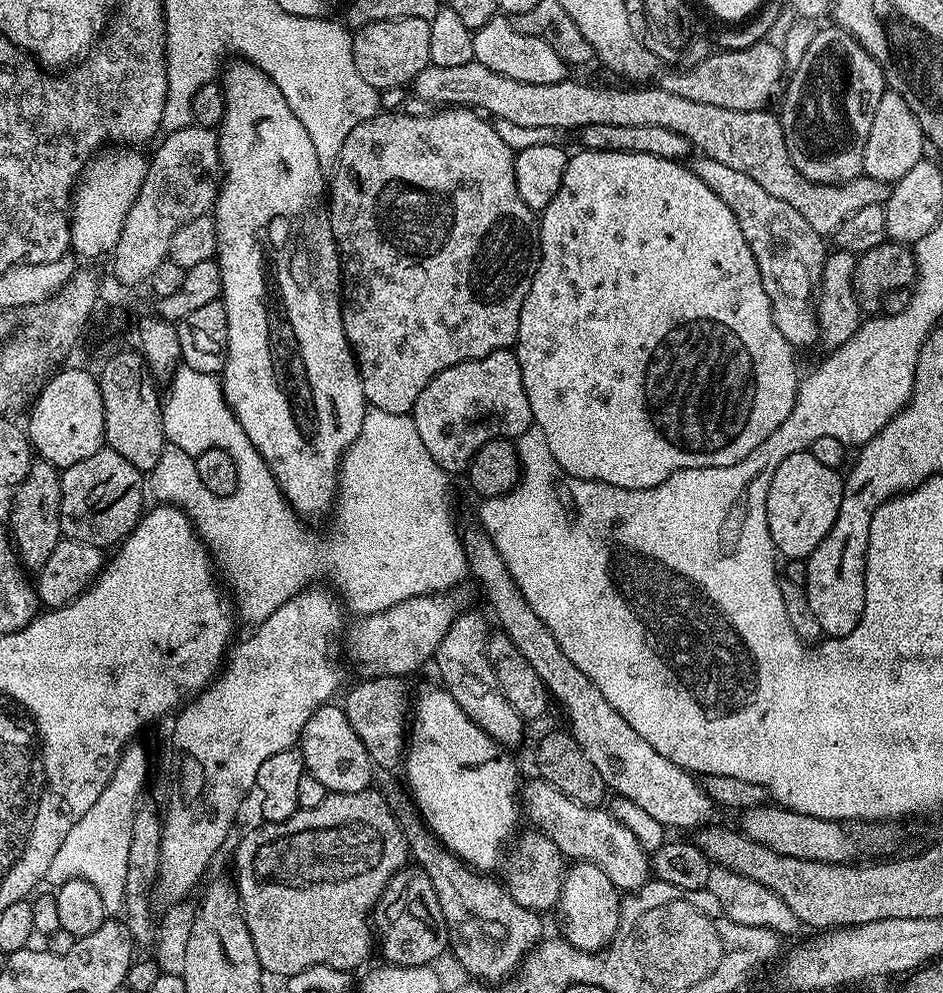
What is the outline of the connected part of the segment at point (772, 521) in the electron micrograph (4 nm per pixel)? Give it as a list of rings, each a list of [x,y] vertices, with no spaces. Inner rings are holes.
[[[812,451],[795,452],[774,470],[770,494],[766,494],[766,518],[770,538],[777,553],[788,560],[804,560],[816,549],[818,542],[830,534],[834,518],[842,506],[844,480],[837,469],[822,466]]]

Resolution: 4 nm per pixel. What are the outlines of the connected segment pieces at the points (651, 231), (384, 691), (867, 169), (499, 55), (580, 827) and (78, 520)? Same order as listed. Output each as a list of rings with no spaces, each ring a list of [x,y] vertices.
[[[580,150],[577,156],[569,155],[568,165],[565,166],[565,173],[562,174],[562,182],[554,196],[554,202],[550,202],[550,206],[546,206],[544,211],[539,213],[538,219],[540,221],[540,261],[534,278],[530,282],[526,302],[522,302],[514,351],[518,358],[518,366],[522,370],[522,386],[526,386],[526,398],[530,402],[535,427],[542,430],[546,438],[546,446],[550,446],[550,454],[554,454],[554,462],[558,462],[558,466],[562,466],[566,474],[574,478],[597,480],[610,486],[629,488],[635,492],[646,490],[666,482],[666,478],[670,478],[683,468],[732,468],[734,462],[748,459],[751,452],[756,452],[758,446],[762,446],[762,442],[766,442],[766,438],[770,438],[770,434],[774,434],[774,430],[778,430],[778,426],[782,426],[782,422],[790,418],[798,391],[797,353],[792,345],[786,342],[786,338],[782,338],[782,330],[778,330],[774,322],[772,300],[766,294],[762,274],[758,274],[758,262],[742,234],[742,226],[738,226],[738,218],[734,218],[734,210],[730,210],[730,206],[726,206],[726,202],[722,202],[722,198],[718,198],[718,194],[714,194],[714,190],[710,190],[710,186],[706,186],[706,182],[702,182],[702,178],[698,178],[698,174],[694,174],[687,163],[654,158],[654,154],[618,154],[617,152]]]
[[[374,676],[361,681],[343,693],[346,718],[350,718],[354,734],[362,738],[362,746],[366,746],[366,754],[377,769],[392,768],[395,764],[397,767],[406,751],[406,717],[410,712],[410,696],[404,693],[405,681],[394,676]]]
[[[885,90],[882,102],[878,102],[878,110],[874,110],[874,126],[870,126],[870,138],[866,138],[863,175],[891,186],[910,174],[919,160],[925,159],[924,148],[924,131],[920,128],[918,118],[914,118],[914,110],[906,106],[906,98],[897,92]]]
[[[497,14],[490,18],[481,28],[472,32],[474,54],[482,66],[490,66],[498,74],[506,74],[506,78],[514,78],[527,84],[557,84],[569,79],[570,68],[558,54],[554,54],[551,46],[546,46],[542,38],[529,38],[526,34],[518,34],[512,28],[512,21],[507,15]]]
[[[539,778],[525,783],[522,788],[522,812],[533,820],[535,827],[548,836],[558,846],[564,857],[572,862],[583,862],[598,866],[614,882],[621,893],[632,894],[645,887],[650,880],[650,856],[642,846],[638,846],[638,838],[626,830],[612,815],[607,807],[587,808],[584,804],[574,802],[562,790]]]
[[[100,448],[94,454],[90,454],[90,458],[82,458],[82,462],[74,462],[74,466],[60,472],[61,533],[69,540],[90,542],[101,550],[107,549],[107,544],[119,545],[140,521],[146,508],[144,498],[146,499],[146,488],[142,483],[141,472],[130,466],[130,462],[126,462],[126,458],[122,458],[122,454],[118,454],[113,448]]]

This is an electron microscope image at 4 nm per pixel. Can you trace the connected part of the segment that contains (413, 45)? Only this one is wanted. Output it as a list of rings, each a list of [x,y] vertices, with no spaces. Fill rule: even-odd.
[[[398,18],[370,22],[355,29],[352,38],[354,66],[365,82],[377,90],[411,85],[416,75],[429,67],[430,24],[422,18]]]

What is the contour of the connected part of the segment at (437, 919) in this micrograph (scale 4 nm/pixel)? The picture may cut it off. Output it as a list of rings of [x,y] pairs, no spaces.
[[[405,866],[397,870],[386,882],[380,900],[374,909],[374,928],[378,933],[378,952],[385,956],[388,964],[398,966],[431,965],[432,960],[439,958],[443,952],[449,951],[448,927],[442,914],[442,906],[438,906],[438,894],[430,882],[430,878],[418,866]]]

